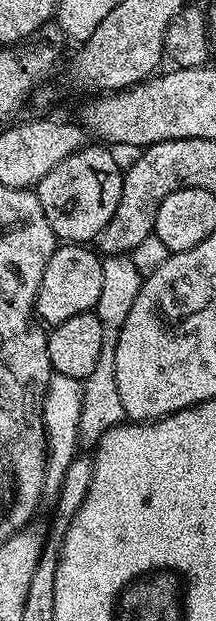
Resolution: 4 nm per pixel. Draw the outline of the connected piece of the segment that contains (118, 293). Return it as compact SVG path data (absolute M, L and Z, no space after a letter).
M109 255L103 259L102 271L104 272L103 287L100 290L100 299L94 309L103 329L103 343L100 348L100 357L92 375L83 381L82 406L80 428L78 429L79 441L93 445L102 438L102 434L112 427L121 425L125 421L125 412L120 401L120 392L116 388L115 376L115 350L118 343L119 330L131 311L132 304L139 294L139 289L144 281L142 272L127 255Z

